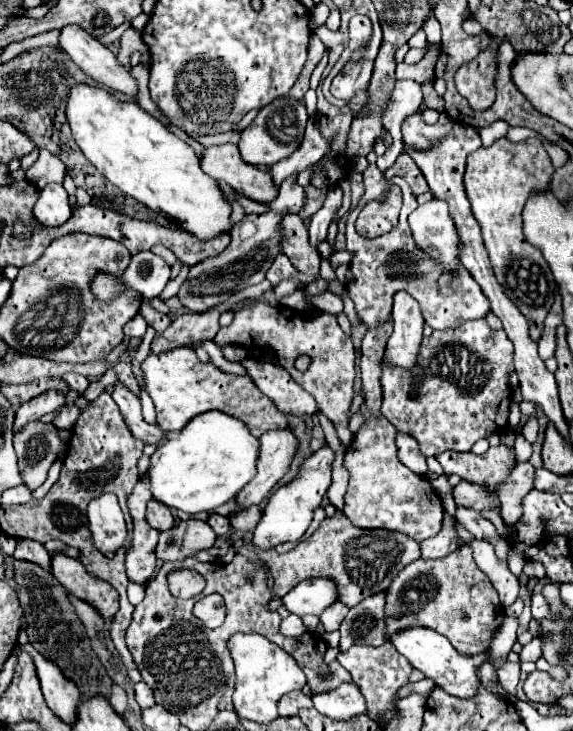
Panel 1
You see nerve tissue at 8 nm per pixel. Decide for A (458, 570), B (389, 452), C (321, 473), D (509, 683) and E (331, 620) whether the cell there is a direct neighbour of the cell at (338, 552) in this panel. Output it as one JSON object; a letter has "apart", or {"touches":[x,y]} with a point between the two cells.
{"A":{"touches":[400,571]},"B":{"touches":[378,528]},"C":{"touches":[264,547]},"D":"apart","E":{"touches":[342,603]}}

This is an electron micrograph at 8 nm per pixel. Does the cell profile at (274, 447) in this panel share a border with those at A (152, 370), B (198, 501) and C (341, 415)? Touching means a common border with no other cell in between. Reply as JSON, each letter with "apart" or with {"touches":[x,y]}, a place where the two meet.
{"A":{"touches":[273,429]},"B":{"touches":[256,469]},"C":"apart"}

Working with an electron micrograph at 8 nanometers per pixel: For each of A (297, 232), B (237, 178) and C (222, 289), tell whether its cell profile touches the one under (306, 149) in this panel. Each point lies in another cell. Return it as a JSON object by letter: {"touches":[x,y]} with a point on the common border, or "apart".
{"A":"apart","B":{"touches":[272,180]},"C":{"touches":[286,179]}}

